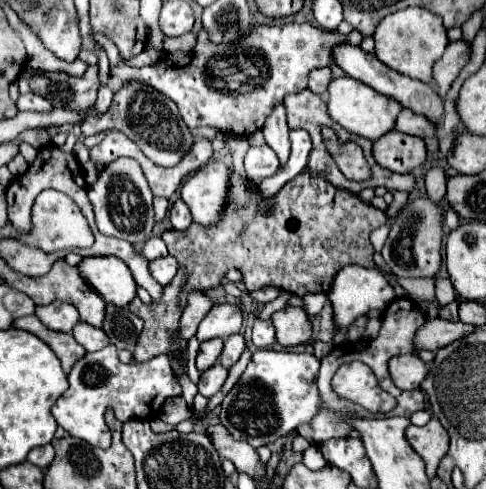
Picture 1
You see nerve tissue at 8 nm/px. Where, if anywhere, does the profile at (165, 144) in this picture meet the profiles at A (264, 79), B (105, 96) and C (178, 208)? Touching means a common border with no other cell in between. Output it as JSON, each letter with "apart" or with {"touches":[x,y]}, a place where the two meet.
{"A":{"touches":[158,91]},"B":{"touches":[106,110]},"C":"apart"}

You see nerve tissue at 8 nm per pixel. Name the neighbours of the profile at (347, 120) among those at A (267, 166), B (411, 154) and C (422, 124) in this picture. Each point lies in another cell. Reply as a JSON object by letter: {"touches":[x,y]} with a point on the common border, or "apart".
{"A":"apart","B":{"touches":[384,134]},"C":{"touches":[396,117]}}

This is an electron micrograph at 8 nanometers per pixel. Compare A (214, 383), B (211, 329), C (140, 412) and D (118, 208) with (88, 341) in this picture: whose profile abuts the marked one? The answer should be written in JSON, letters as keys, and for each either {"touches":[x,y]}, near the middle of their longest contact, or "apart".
{"A":"apart","B":"apart","C":{"touches":[98,350]},"D":"apart"}

